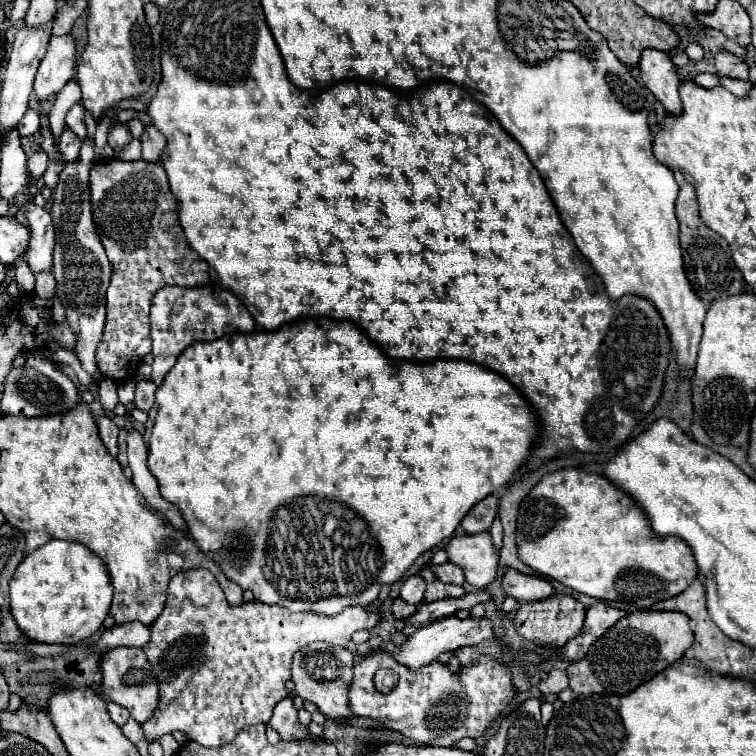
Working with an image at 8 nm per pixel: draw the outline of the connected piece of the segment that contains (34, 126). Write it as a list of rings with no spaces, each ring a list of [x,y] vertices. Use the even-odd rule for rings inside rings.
[[[27,109],[25,117],[23,117],[21,123],[17,125],[17,129],[19,129],[19,135],[21,135],[21,137],[33,135],[33,133],[39,129],[39,113],[37,113],[35,109]]]

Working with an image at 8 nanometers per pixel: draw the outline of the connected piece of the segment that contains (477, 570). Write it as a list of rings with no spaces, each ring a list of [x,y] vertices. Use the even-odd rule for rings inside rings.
[[[489,533],[457,535],[445,545],[449,561],[459,565],[467,583],[475,587],[487,587],[497,573],[499,555],[491,545]]]

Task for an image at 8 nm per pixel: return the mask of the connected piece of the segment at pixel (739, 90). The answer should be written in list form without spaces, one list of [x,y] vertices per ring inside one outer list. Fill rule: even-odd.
[[[721,77],[721,85],[731,91],[737,97],[745,97],[749,93],[749,89],[753,87],[751,81],[741,81],[741,79],[729,79],[729,77]]]

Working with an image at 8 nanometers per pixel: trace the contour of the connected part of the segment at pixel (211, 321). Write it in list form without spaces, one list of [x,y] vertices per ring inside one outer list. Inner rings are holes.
[[[169,285],[157,291],[151,303],[151,339],[153,339],[153,375],[151,381],[161,385],[165,373],[175,365],[177,357],[195,341],[213,341],[229,333],[249,333],[257,325],[245,305],[227,289],[219,285],[179,287]]]

